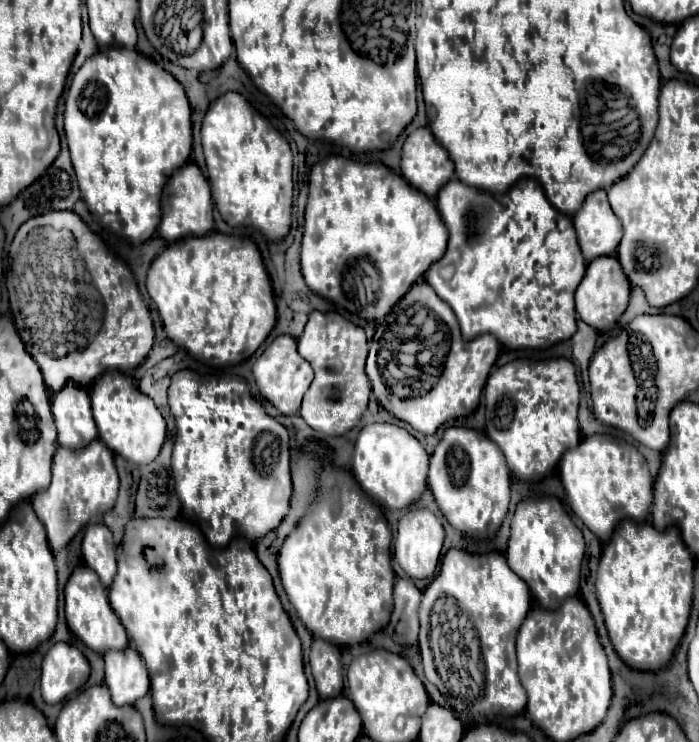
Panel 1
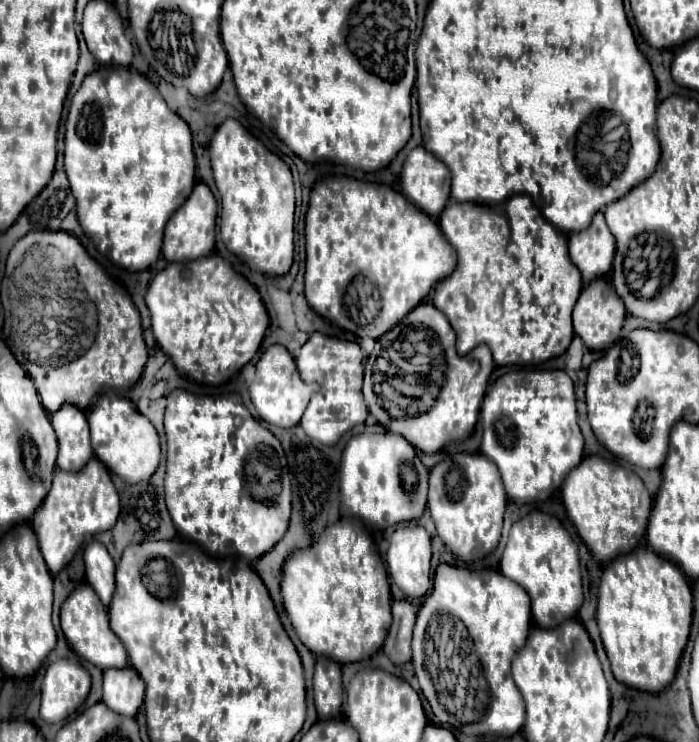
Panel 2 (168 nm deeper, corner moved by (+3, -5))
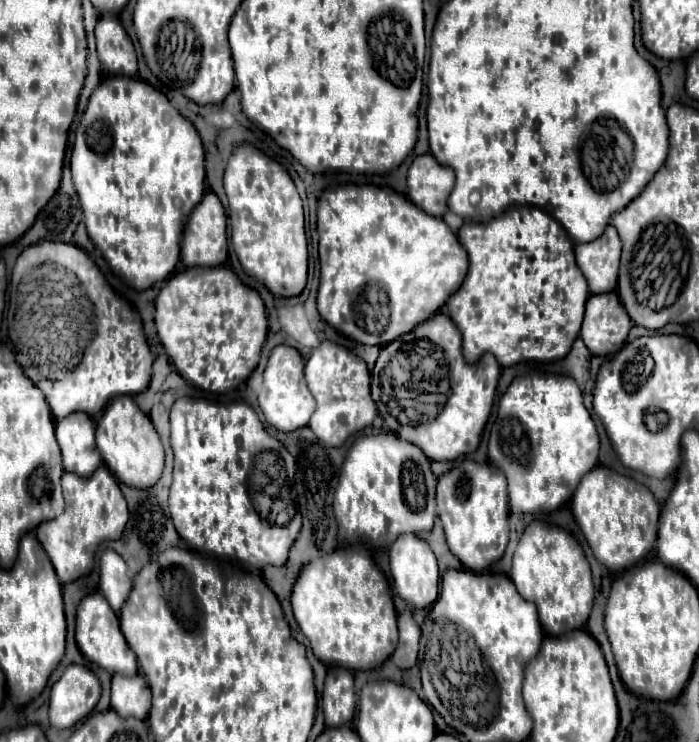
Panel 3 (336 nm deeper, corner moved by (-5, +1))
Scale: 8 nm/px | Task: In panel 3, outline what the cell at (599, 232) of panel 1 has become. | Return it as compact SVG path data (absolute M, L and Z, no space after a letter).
M609 225L605 233L591 243L575 245L575 257L577 267L589 283L591 295L601 295L603 291L613 291L617 287L621 239L615 227Z

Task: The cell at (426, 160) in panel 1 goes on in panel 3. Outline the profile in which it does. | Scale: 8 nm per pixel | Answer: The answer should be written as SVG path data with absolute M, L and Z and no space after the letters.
M419 155L407 173L407 197L429 215L443 217L447 211L447 195L455 183L455 173L435 161L433 155Z

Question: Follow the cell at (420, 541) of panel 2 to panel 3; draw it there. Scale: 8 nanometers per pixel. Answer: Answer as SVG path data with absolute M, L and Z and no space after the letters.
M401 535L389 549L389 565L391 565L391 585L393 591L411 607L425 609L439 595L439 569L437 559L429 545L415 535Z

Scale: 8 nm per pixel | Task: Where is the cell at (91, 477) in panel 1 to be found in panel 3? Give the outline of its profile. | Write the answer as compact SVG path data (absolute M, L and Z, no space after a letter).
M101 465L91 477L65 473L61 485L65 495L65 511L57 519L41 523L35 535L41 547L47 551L59 581L65 585L93 571L95 553L103 541L121 539L129 511L117 479L105 465Z

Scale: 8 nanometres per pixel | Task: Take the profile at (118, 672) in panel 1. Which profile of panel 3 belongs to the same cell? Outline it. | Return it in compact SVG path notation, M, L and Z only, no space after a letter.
M113 675L111 681L111 709L123 717L145 719L151 709L151 689L143 675L123 677Z

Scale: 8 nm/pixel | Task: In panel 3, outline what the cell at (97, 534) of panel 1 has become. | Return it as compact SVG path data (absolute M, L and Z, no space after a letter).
M107 549L101 555L99 589L101 589L103 597L111 603L111 609L115 613L119 613L123 603L127 601L127 595L131 593L131 587L133 587L133 577L131 577L125 561L121 559L121 555Z

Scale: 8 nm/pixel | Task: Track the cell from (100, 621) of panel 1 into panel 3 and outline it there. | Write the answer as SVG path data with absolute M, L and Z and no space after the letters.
M91 593L87 595L79 607L77 607L77 631L75 639L79 645L79 651L95 665L103 667L111 675L127 675L133 677L137 675L137 659L135 653L127 647L127 641L123 639L123 633L119 629L119 617L111 611L107 599L103 599L101 593Z

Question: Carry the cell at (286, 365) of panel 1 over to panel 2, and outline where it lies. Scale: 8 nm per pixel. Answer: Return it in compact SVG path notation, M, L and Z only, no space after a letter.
M271 345L261 359L257 361L255 381L249 385L251 401L259 413L259 417L277 427L293 427L299 423L311 395L319 389L319 385L307 385L295 367L295 359L283 345Z

